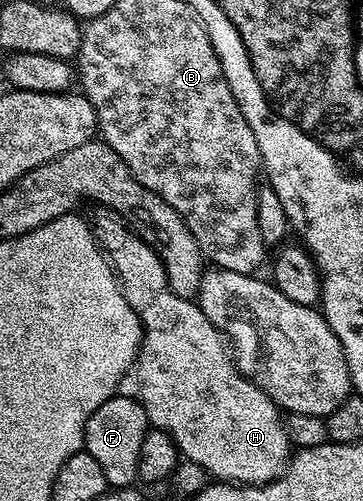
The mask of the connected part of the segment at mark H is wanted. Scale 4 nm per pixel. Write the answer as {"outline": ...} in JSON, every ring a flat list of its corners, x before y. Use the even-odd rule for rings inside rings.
{"outline":[[108,209,96,213,93,235,113,265,127,305,131,305,141,322,143,334,135,375,137,371,137,383,141,386,139,398,150,424,156,430,169,434,178,452,186,460,201,465,214,480,234,485,260,485,280,477,289,466,291,444,289,429,277,402,241,374,225,336,211,325,201,306,192,299,179,297,179,293,169,288,169,278,161,264,160,254,121,215]]}

